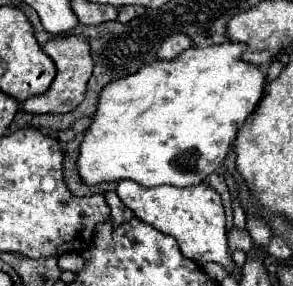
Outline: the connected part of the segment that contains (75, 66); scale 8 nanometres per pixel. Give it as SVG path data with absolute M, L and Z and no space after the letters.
M66 36L66 38L56 38L50 40L44 46L44 54L52 58L56 64L56 78L50 84L48 92L40 96L32 96L26 102L22 102L22 110L28 114L64 114L74 110L82 100L86 92L88 78L92 74L92 56L90 56L90 46L82 36Z

